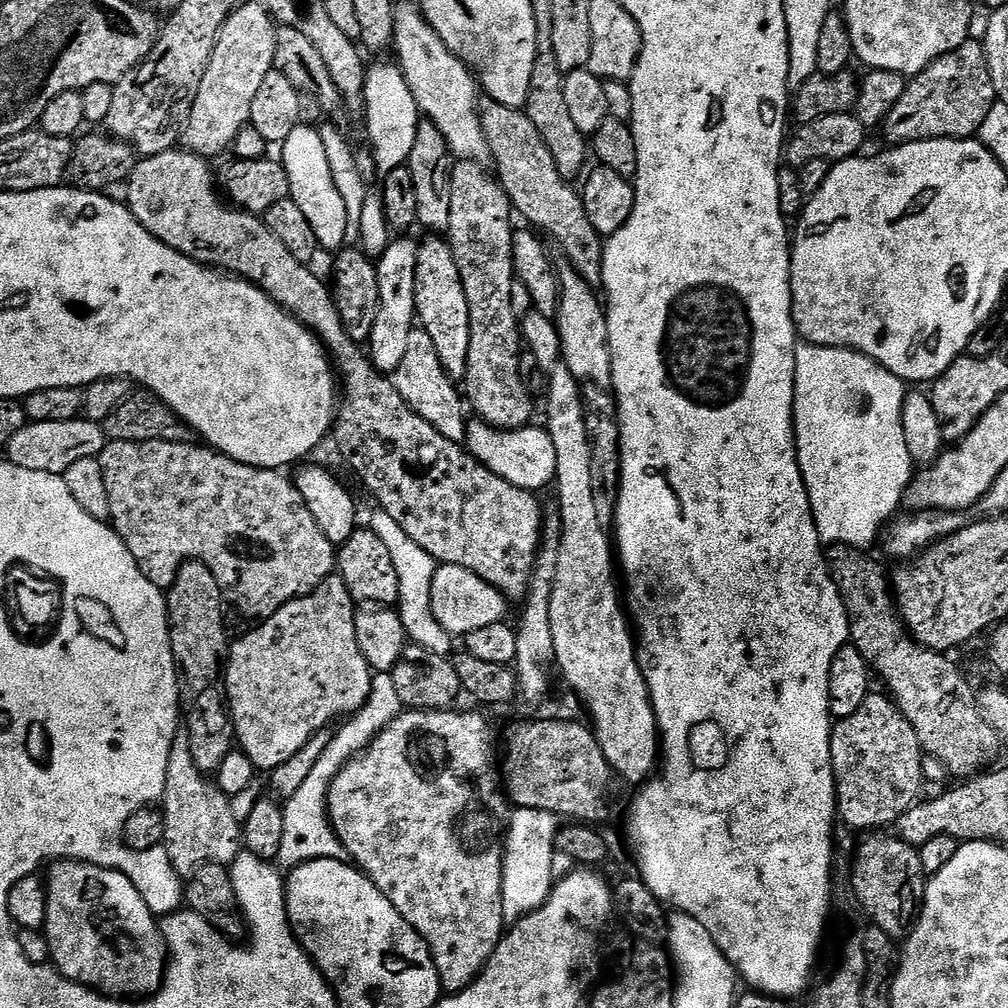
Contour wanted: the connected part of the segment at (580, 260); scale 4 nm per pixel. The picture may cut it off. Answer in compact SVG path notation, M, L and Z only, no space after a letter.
M484 98L480 101L480 121L482 130L486 134L491 161L496 162L495 173L505 194L510 198L513 209L519 215L521 212L533 224L529 224L533 229L539 230L545 237L553 236L556 239L557 246L564 251L564 256L568 259L565 261L583 280L593 286L603 285L605 241L594 230L594 226L590 226L590 217L586 214L583 195L577 189L575 192L572 189L573 185L560 173L558 166L554 164L554 154L550 152L550 146L546 144L542 134L538 134L538 126L530 122L527 111L511 109L499 105L494 100Z

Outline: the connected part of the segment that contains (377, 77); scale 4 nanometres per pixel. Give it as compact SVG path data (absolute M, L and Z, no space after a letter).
M395 63L369 67L362 106L366 108L366 132L372 144L377 175L383 177L407 163L414 139L417 138L417 126L422 114L414 102L405 76Z

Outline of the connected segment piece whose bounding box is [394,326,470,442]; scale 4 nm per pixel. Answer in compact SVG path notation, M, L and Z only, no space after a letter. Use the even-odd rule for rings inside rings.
M415 327L410 334L410 343L402 362L394 373L394 383L398 394L402 394L404 401L438 434L457 442L463 441L468 434L469 417L464 417L466 412L466 400L461 389L457 387L451 376L446 374L442 362L438 358L438 350L434 350L434 342L430 334L422 327Z

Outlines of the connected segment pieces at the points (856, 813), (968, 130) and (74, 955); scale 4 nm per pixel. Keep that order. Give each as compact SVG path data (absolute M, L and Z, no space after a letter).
M870 694L854 714L845 720L836 720L832 729L832 769L836 779L836 807L841 821L845 820L852 828L864 830L884 830L895 825L902 813L921 799L920 787L926 784L923 762L926 753L920 747L914 726L906 722L896 706L896 701L887 695Z
M969 38L958 50L935 60L926 70L922 70L907 81L902 98L890 110L890 114L882 121L884 136L889 145L909 144L919 140L967 140L979 133L982 122L986 122L986 114L997 103L994 82L990 78L990 66L984 53L983 43Z
M57 860L47 872L48 897L42 935L48 939L48 952L56 971L67 980L103 992L105 996L147 998L159 992L168 966L168 945L160 933L157 917L152 915L146 902L142 902L142 894L138 894L134 882L130 882L126 874L81 860Z

